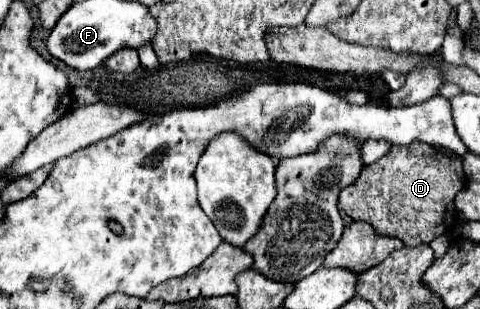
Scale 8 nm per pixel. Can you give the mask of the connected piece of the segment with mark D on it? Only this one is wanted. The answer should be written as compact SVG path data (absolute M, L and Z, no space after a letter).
M422 142L392 146L390 154L362 168L360 178L340 192L340 208L356 222L368 222L380 236L402 238L404 246L430 244L454 226L454 196L464 188L462 156L446 154Z

